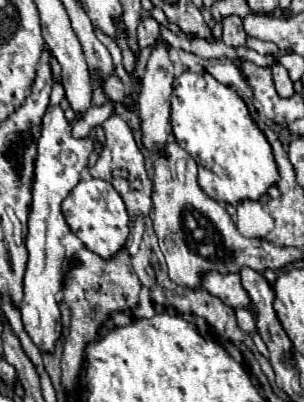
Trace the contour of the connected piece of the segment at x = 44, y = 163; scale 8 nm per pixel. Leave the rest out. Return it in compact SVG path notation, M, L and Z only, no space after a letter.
M49 107L43 117L43 131L39 139L39 151L35 161L35 187L33 187L33 207L31 207L31 223L27 233L27 249L29 263L25 269L25 287L23 301L17 305L21 311L23 327L31 341L41 349L41 353L53 353L55 345L61 337L61 315L55 301L55 293L63 285L63 261L65 247L61 239L71 233L67 221L61 211L63 199L69 191L81 181L81 173L87 167L87 159L93 151L91 139L73 139L71 127L61 111L61 107Z

